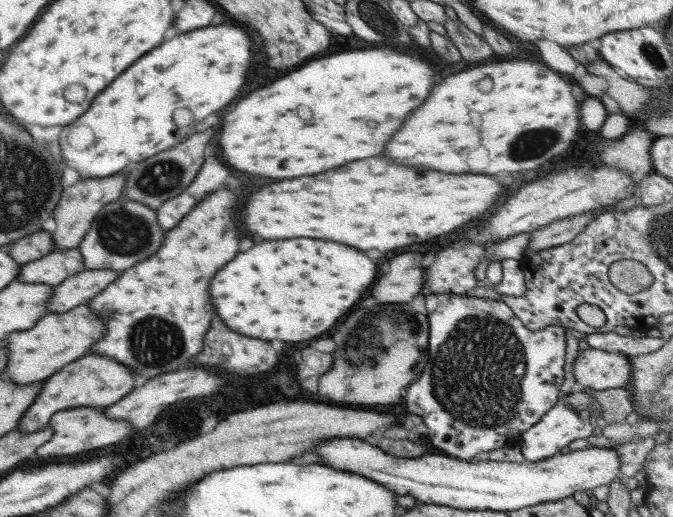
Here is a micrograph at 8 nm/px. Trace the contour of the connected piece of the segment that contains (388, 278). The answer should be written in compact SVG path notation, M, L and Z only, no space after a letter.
M402 254L388 262L388 268L378 276L376 284L370 290L370 296L376 302L408 304L418 294L422 294L424 270L420 266L420 254Z

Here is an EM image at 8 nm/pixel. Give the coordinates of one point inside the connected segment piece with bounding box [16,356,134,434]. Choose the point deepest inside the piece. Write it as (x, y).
(92, 381)

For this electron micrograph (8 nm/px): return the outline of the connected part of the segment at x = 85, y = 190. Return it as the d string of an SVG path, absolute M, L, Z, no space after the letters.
M116 173L108 178L96 178L96 180L80 180L74 186L66 188L62 192L60 204L52 211L52 218L56 221L56 230L52 232L54 252L56 250L68 250L79 248L84 235L91 227L94 217L104 208L104 205L118 200L124 188L124 178Z

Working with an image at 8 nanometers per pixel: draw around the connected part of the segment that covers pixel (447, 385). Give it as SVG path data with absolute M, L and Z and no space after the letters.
M431 294L425 295L426 316L429 328L429 350L428 362L422 369L422 374L418 376L418 382L412 384L404 396L406 400L406 410L409 413L420 416L426 422L428 428L428 438L436 448L440 448L444 454L465 460L472 461L476 456L482 456L496 450L504 448L505 445L514 444L518 441L524 431L534 426L542 416L550 410L562 395L560 386L564 382L564 360L566 358L566 338L565 330L560 325L548 325L543 330L529 330L524 323L512 312L512 309L503 301L490 298L478 298L470 295L460 294Z

